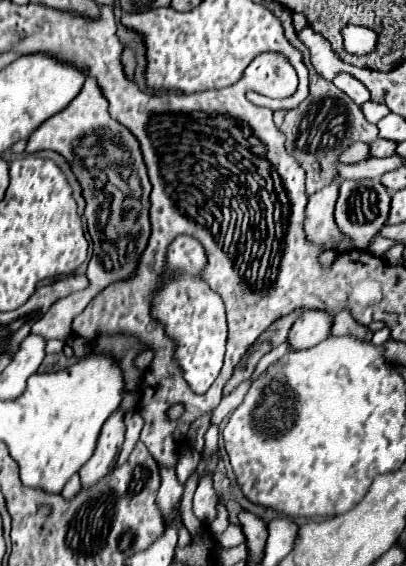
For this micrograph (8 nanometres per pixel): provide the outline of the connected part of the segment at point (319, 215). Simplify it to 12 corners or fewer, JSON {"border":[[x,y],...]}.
{"border":[[339,181],[309,195],[305,233],[339,251],[353,249],[333,221]]}

